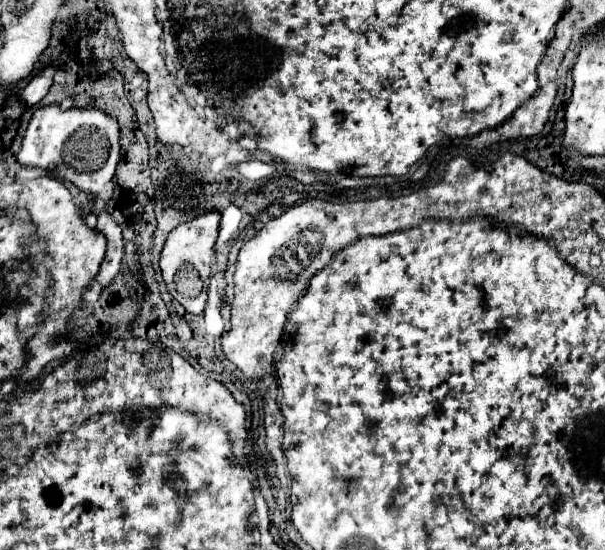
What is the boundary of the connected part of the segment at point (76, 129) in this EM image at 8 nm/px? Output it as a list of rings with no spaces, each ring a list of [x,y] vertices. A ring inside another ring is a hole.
[[[57,103],[39,107],[25,131],[21,151],[17,155],[17,161],[21,165],[41,167],[49,173],[53,173],[57,179],[71,181],[81,191],[93,193],[97,199],[91,207],[91,211],[99,217],[97,231],[105,233],[107,237],[107,253],[101,263],[101,271],[95,277],[103,287],[107,287],[113,277],[119,273],[119,263],[123,257],[123,237],[121,227],[111,219],[107,213],[107,199],[111,197],[113,185],[107,185],[113,175],[115,167],[121,159],[121,145],[119,145],[119,123],[115,117],[99,111],[99,109],[61,109]],[[63,157],[69,157],[69,167],[63,163]]]

